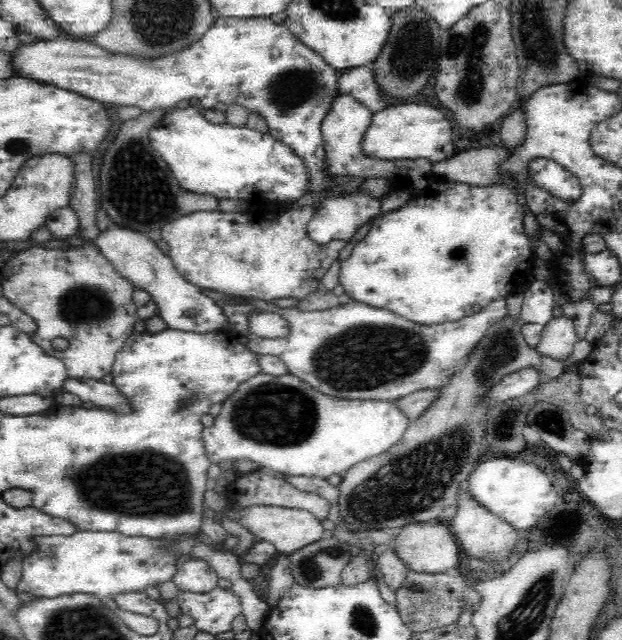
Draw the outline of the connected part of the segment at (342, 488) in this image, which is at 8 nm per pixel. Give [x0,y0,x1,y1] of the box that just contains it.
[338,318,540,530]

